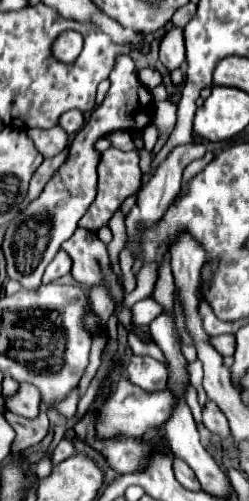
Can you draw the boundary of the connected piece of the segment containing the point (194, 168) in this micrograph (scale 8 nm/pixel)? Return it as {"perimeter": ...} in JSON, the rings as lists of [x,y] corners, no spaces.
{"perimeter":[[[208,151],[202,159],[192,161],[184,170],[180,195],[184,195],[187,192],[188,183],[195,175],[202,171],[205,166],[211,162],[214,158],[212,152]]]}

